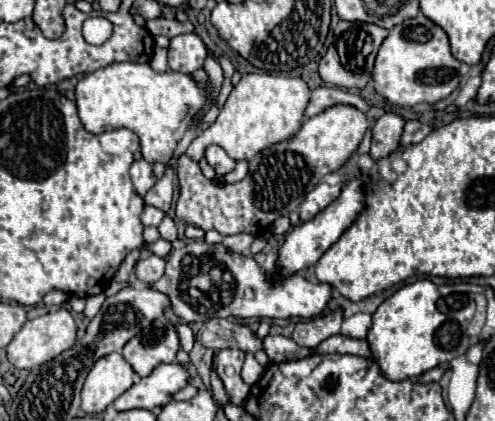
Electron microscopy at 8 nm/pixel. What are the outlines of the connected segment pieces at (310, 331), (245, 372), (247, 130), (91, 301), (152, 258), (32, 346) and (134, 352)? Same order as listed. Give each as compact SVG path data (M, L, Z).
M334 311L334 313L328 313L324 317L314 317L314 319L296 323L292 339L302 347L314 349L324 339L328 339L332 335L338 335L340 325L342 325L342 311Z
M247 353L242 366L242 379L246 385L254 385L264 373L264 367L256 361L253 354Z
M257 72L242 75L234 85L230 97L220 109L218 119L204 129L186 149L192 161L200 161L208 145L220 145L234 161L250 161L262 149L292 137L304 119L304 105L308 105L308 85L300 77L279 76L277 73Z
M100 293L100 295L96 295L96 297L88 297L88 299L86 299L86 309L84 309L84 315L86 315L88 319L92 319L92 317L100 311L100 305L104 303L104 299L106 299L106 297L104 297L102 293Z
M148 255L144 259L140 259L136 263L136 277L146 283L146 285L152 285L156 283L162 275L164 275L164 259L158 257L158 255Z
M60 307L54 313L36 317L32 321L26 321L22 325L22 329L14 335L14 339L10 341L10 345L6 347L8 353L8 361L18 367L18 369L34 369L40 367L44 361L50 361L54 357L58 357L62 351L70 349L76 341L76 323L74 317L70 315L68 309Z
M154 321L152 327L144 329L122 349L122 357L134 369L136 375L146 377L156 365L172 363L180 349L180 341L174 325L164 321Z

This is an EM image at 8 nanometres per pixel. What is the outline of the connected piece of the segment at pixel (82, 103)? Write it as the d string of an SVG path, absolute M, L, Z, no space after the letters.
M112 63L108 67L102 67L94 73L84 75L76 89L76 107L78 107L78 117L82 119L82 125L86 131L90 133L102 133L102 131L110 131L112 127L128 127L130 131L134 131L140 139L140 153L148 163L164 163L166 170L164 176L158 180L158 183L146 193L144 203L146 205L154 205L162 211L168 211L172 205L173 187L175 184L176 171L168 167L168 161L178 145L178 141L182 139L184 131L188 129L188 125L192 123L192 117L196 113L200 113L206 107L206 91L200 89L190 75L184 73L176 73L176 71L168 71L168 73L156 73L152 71L152 67L148 63Z

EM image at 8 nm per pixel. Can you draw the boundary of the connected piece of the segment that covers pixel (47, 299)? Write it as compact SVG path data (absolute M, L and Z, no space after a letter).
M54 289L45 295L43 301L44 301L45 305L47 305L47 306L61 305L68 298L69 298L69 295L67 293Z

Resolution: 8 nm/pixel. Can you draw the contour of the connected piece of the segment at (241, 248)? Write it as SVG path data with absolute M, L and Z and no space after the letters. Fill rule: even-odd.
M240 233L240 235L228 235L222 239L222 245L230 249L232 253L248 253L250 245L254 241L254 235L250 233Z

